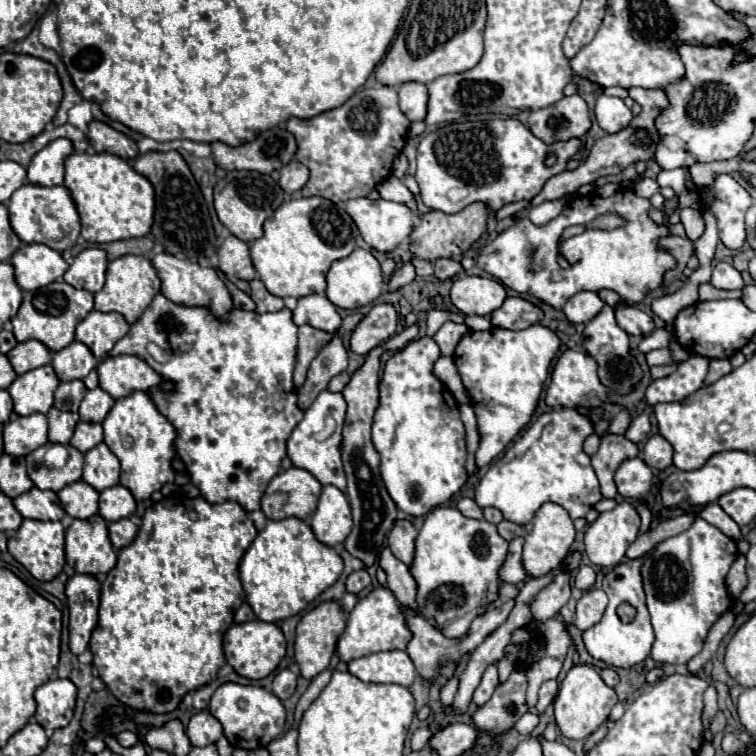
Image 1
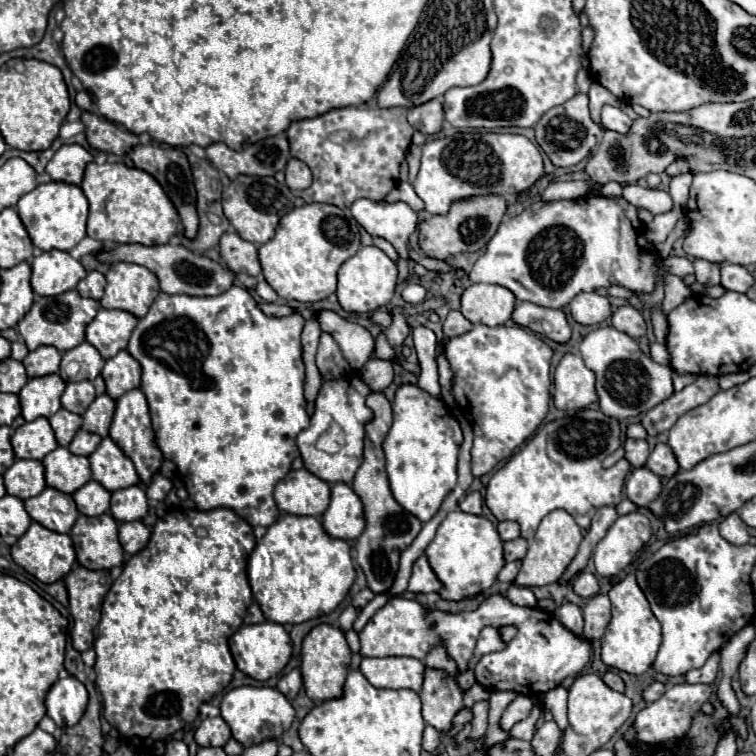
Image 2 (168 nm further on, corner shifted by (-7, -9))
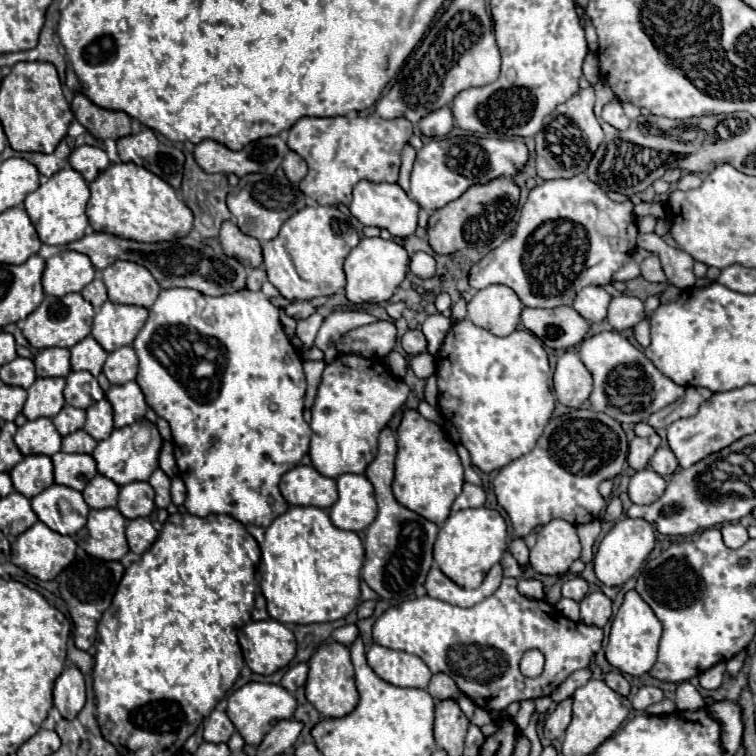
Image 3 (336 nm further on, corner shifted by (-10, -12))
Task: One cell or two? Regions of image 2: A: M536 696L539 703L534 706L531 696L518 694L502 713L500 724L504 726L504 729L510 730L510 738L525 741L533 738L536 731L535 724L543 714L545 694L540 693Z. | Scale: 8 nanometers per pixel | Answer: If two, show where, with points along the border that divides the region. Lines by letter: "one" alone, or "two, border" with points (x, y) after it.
A: two, border (533, 705), (529, 715), (509, 729)

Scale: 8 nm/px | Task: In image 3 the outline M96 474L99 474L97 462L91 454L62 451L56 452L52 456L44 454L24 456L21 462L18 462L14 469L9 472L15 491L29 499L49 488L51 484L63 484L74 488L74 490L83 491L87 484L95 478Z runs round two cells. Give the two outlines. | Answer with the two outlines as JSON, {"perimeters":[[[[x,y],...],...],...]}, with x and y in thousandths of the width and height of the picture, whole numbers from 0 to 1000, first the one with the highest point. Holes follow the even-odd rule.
{"perimeters":[[[[74,598],[67,603],[73,640],[110,649],[130,626],[127,607],[120,601]]],[[[58,601],[32,603],[12,628],[20,649],[38,660],[73,640],[67,603]]]]}

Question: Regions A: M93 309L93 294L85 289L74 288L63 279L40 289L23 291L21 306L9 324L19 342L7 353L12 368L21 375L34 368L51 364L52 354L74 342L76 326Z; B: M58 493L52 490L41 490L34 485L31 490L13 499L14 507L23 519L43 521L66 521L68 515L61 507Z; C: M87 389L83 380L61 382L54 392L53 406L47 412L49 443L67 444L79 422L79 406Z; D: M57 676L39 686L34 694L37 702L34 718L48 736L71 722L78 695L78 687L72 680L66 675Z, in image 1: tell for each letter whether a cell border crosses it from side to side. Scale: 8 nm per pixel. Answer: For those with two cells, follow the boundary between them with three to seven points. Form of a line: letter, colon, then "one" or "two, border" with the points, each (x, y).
A: two, border (19, 343), (28, 339), (39, 339), (53, 352)
B: one
C: two, border (53, 406), (63, 411), (78, 413)
D: one

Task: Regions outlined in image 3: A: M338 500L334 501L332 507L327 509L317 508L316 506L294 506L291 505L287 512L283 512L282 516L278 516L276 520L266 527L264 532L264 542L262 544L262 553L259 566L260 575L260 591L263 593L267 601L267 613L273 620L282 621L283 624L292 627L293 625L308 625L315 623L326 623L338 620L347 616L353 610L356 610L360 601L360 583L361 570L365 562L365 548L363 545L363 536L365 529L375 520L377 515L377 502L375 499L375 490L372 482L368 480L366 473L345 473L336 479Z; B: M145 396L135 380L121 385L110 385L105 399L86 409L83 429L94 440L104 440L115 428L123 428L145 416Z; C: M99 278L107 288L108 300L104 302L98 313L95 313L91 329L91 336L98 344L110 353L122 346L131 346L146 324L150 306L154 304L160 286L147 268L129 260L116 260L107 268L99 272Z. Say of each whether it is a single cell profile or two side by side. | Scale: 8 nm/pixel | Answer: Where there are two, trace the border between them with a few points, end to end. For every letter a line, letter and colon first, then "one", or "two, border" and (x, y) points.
A: two, border (328, 510), (329, 518), (335, 525), (341, 529), (351, 529), (361, 534)
B: two, border (105, 398), (111, 406), (113, 425), (115, 427)
C: two, border (108, 299), (115, 303), (141, 305), (147, 309)

